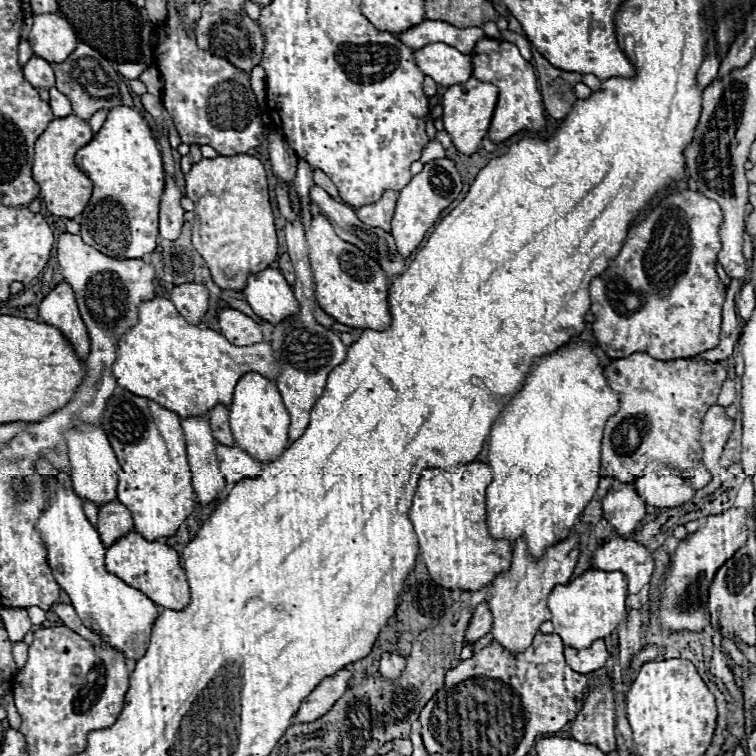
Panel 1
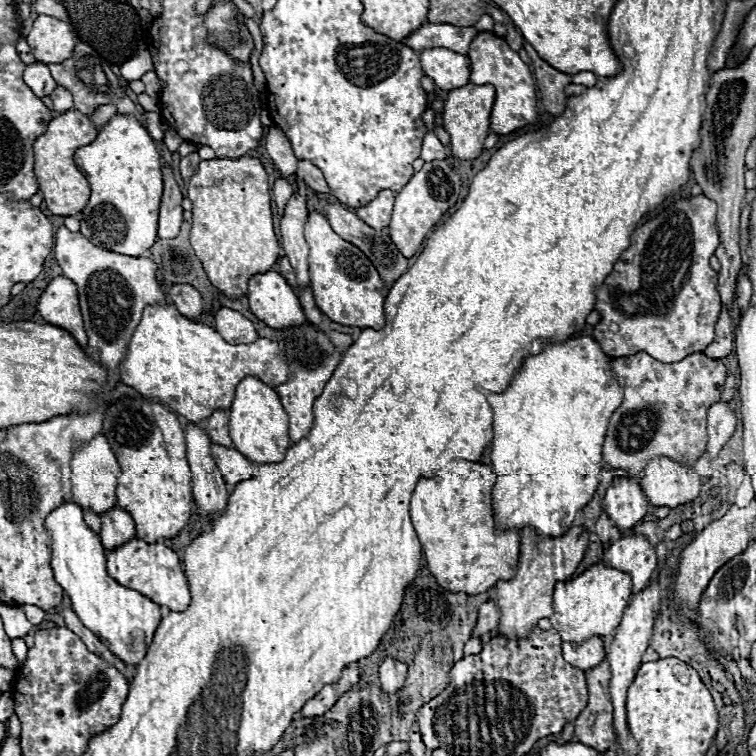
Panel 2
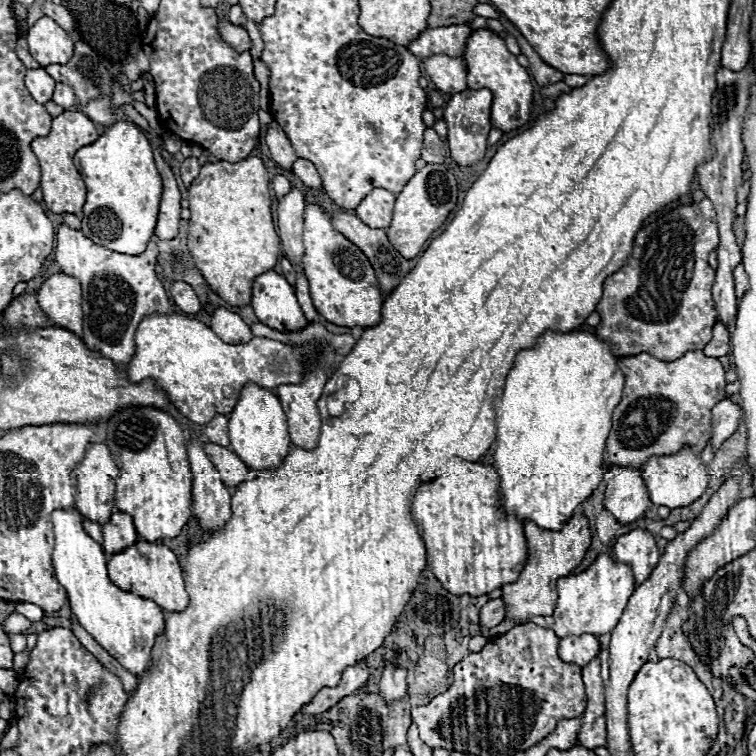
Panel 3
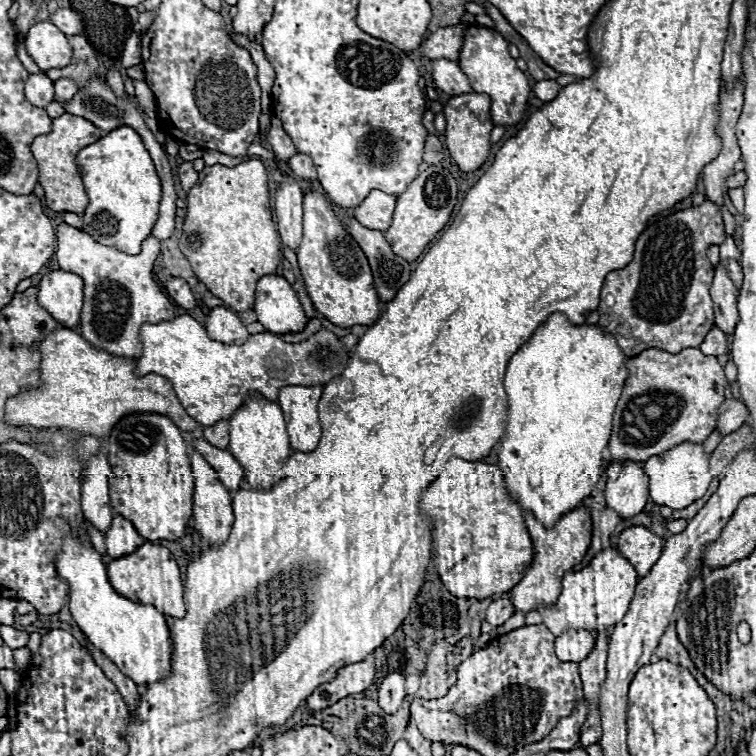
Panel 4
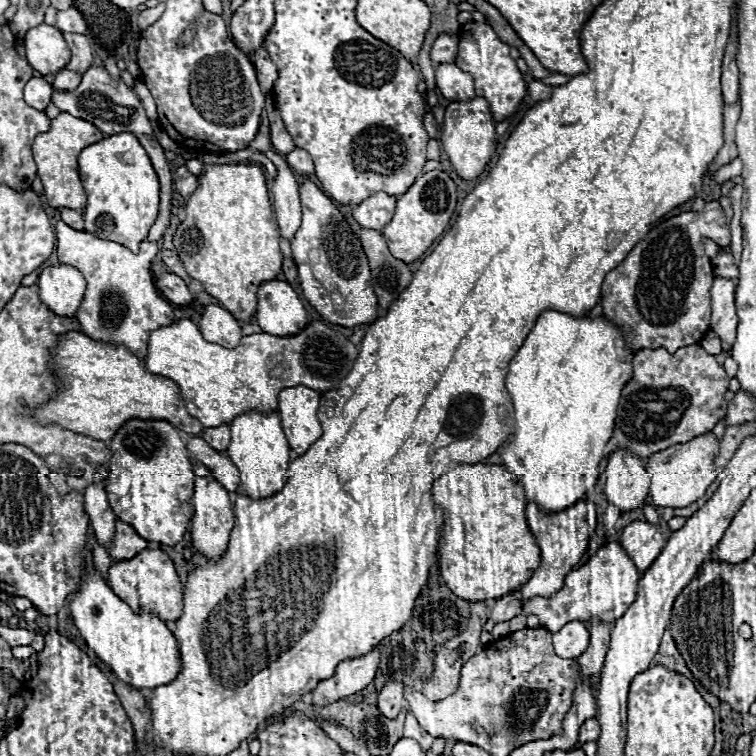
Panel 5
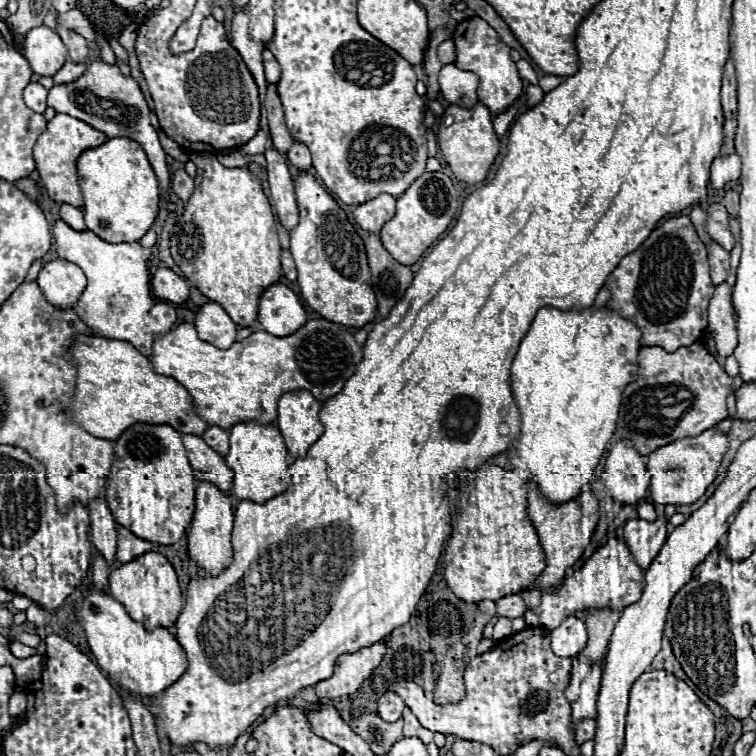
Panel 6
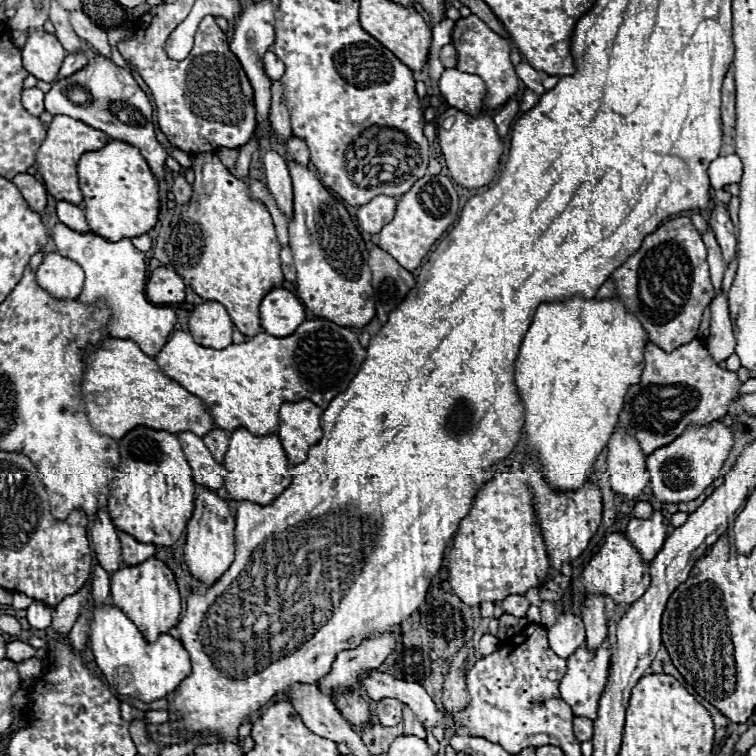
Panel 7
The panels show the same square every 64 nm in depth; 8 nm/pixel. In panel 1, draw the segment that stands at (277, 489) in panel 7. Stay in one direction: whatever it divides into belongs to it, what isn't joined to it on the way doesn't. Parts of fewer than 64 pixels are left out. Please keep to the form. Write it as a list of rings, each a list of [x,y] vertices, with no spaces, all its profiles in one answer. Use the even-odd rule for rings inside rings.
[[[248,372],[238,380],[232,404],[230,404],[230,428],[236,438],[236,444],[242,444],[250,456],[258,456],[258,460],[274,460],[286,450],[288,442],[288,426],[290,416],[282,402],[282,396],[276,388],[276,382],[268,380],[258,372]]]

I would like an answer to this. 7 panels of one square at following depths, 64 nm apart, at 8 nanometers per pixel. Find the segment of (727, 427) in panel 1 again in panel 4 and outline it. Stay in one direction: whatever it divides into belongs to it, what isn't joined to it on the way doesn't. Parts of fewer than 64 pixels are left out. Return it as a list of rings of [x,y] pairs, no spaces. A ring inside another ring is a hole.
[[[724,400],[718,408],[718,416],[716,416],[716,430],[720,432],[720,436],[728,436],[730,432],[738,430],[748,418],[746,406],[740,400]]]

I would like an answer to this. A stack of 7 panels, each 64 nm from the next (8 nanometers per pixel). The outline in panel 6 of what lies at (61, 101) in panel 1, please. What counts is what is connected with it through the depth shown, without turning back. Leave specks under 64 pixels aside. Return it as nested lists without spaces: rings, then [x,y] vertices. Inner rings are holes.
[[[66,60],[66,64],[54,74],[54,82],[56,84],[72,84],[74,80],[78,80],[78,76],[82,76],[84,70],[86,70],[86,64],[74,64],[74,62]]]

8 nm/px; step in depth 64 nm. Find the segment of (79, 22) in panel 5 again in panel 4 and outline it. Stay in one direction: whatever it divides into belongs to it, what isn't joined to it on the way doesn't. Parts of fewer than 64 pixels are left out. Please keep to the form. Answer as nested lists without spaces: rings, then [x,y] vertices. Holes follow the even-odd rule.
[[[58,8],[56,12],[50,14],[50,20],[66,34],[66,36],[74,36],[82,32],[82,20],[80,16],[70,10],[70,8]]]

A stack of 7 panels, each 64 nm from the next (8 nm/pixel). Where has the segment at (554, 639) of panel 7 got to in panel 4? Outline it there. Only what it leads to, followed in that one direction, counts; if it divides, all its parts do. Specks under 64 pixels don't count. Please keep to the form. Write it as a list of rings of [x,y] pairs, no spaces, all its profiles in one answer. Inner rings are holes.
[[[568,630],[556,638],[556,656],[562,662],[582,662],[594,650],[594,636],[588,630]]]

